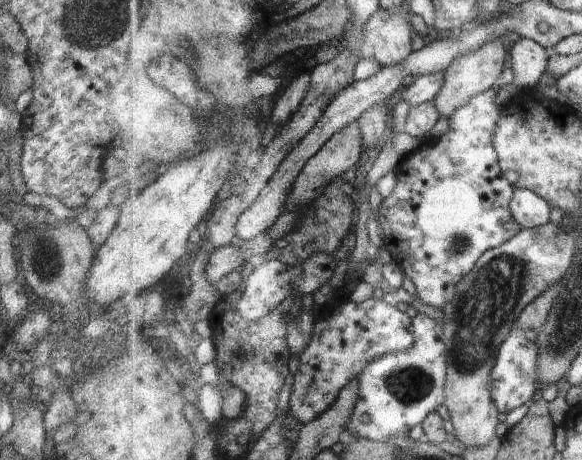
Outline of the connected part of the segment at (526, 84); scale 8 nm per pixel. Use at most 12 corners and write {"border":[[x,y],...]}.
{"border":[[534,39],[510,45],[514,83],[536,87],[553,52]]}

